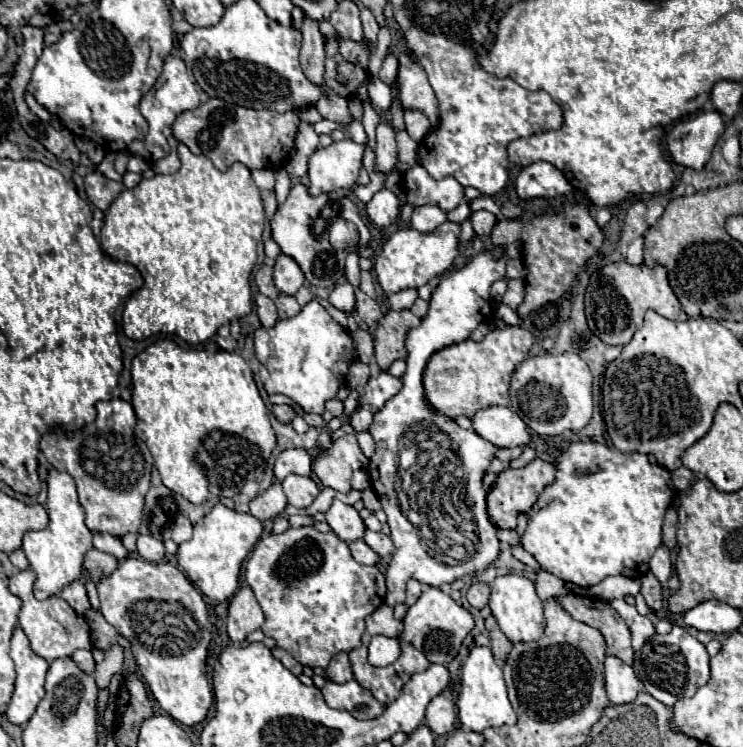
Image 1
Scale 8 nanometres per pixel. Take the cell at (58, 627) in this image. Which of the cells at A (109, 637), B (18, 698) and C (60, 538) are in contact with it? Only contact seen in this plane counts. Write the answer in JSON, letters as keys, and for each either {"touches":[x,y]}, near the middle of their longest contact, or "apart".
{"A":{"touches":[90,630]},"B":{"touches":[30,646]},"C":{"touches":[34,584]}}

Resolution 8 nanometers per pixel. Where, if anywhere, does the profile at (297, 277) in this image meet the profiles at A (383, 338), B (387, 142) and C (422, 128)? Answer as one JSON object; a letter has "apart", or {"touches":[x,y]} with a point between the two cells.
{"A":"apart","B":"apart","C":"apart"}

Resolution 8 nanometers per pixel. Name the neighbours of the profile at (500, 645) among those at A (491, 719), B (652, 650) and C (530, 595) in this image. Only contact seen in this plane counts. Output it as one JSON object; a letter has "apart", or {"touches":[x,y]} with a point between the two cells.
{"A":{"touches":[493,655]},"B":"apart","C":{"touches":[502,631]}}

